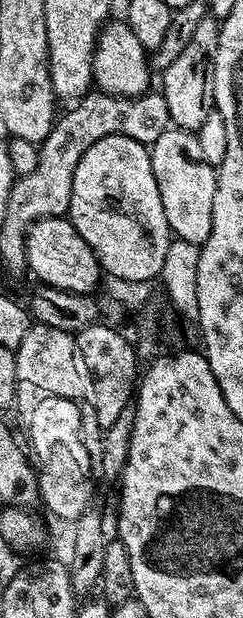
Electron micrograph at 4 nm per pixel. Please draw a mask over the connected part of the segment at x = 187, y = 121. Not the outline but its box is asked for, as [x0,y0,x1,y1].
[161,16,220,132]

